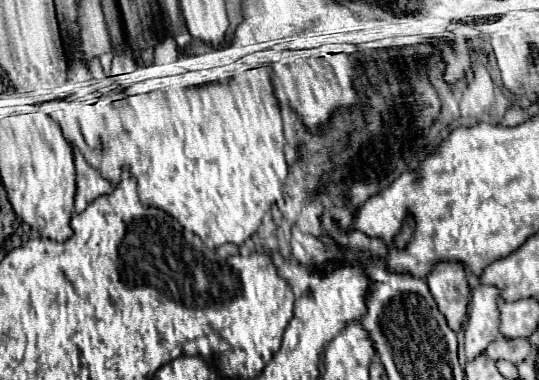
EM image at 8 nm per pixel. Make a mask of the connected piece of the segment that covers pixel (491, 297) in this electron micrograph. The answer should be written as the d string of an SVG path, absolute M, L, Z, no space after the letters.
M478 285L472 291L472 305L464 331L468 361L484 353L486 347L500 335L500 297L502 291L496 285Z

